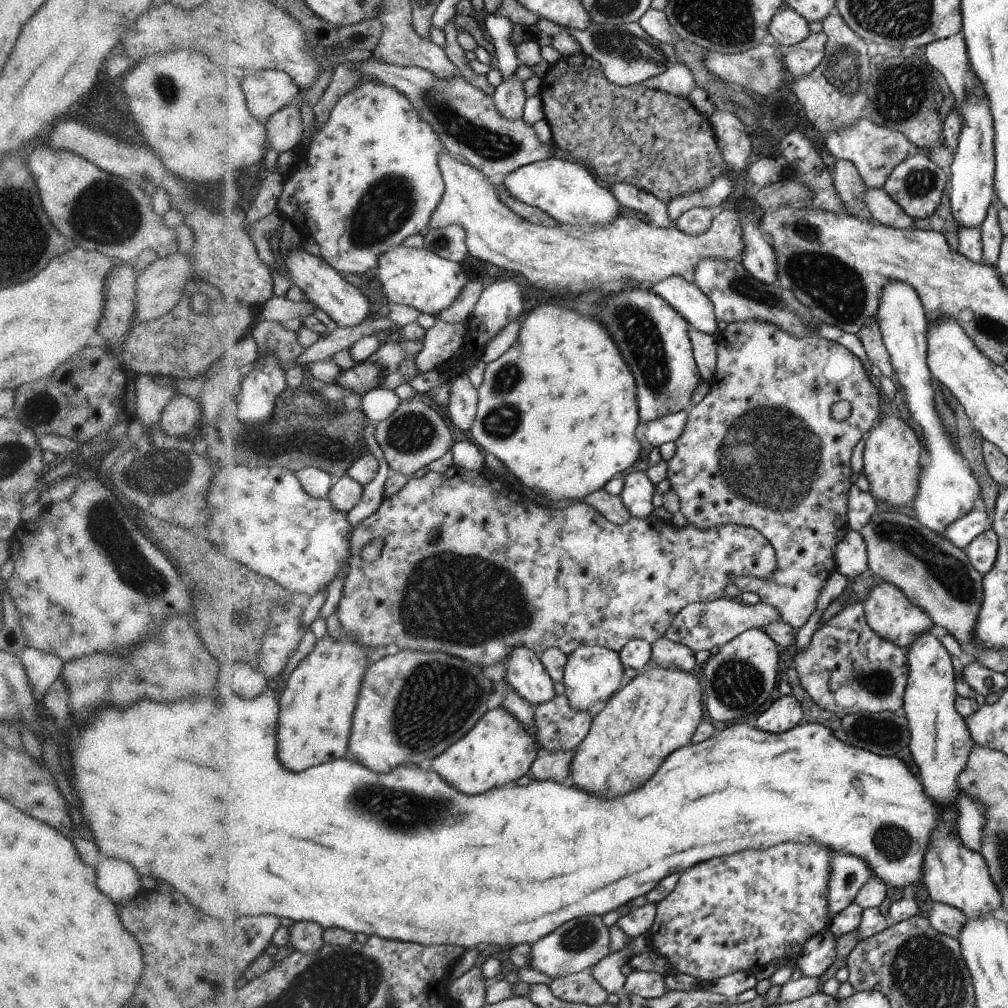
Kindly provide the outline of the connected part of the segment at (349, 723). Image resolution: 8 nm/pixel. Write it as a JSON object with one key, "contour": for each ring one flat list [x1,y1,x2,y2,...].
{"contour":[[341,630,339,638,333,638,329,632,317,640,314,650,304,658,290,675,282,695,282,716,280,716,280,760,292,768,292,772,304,772,308,768,334,762,348,756,351,751,350,736,354,726,354,712,358,706,358,696,362,690,362,680,368,672,368,648,360,644,360,636]]}

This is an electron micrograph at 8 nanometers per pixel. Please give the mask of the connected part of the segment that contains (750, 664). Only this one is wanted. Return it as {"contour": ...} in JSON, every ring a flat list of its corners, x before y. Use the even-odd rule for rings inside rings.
{"contour":[[753,628,738,634,736,638,721,646,717,654,710,655,709,659,700,667,700,674,704,679,704,696,707,700,705,710,708,711,708,719,732,723,733,720,754,714,759,708,762,708,777,686,776,677,780,650,776,642,770,638,770,634,764,632,764,628]]}

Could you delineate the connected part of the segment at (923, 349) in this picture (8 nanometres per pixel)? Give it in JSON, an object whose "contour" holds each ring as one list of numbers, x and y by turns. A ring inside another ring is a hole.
{"contour":[[892,280,892,283,887,284,883,288,883,296,880,299,877,317,879,318,884,346,886,346,888,354,890,354,890,362,894,370,893,379,896,384,899,383,902,386,898,391,902,390,902,398,904,398,904,404,908,408,908,414,918,424,917,432,922,432,919,440,924,440,923,456,921,458,923,460,923,476,920,479,920,492,916,494,916,500,912,500,911,509,914,510,916,520,922,526,926,526,928,530,932,530,938,536,945,536,944,532,946,532,946,528,954,520,958,520,960,516,964,516,964,514,968,514,972,509,982,506,980,498,982,489,970,465,967,463,968,457,965,457,964,454,960,454,956,450,954,440,946,432,946,426,944,426,938,410,936,410,936,402,934,402,936,384,933,376,931,376,930,364,928,364,928,354,930,354,927,348,928,320,920,294,916,292,916,288,912,288,912,284,904,284,902,280]]}

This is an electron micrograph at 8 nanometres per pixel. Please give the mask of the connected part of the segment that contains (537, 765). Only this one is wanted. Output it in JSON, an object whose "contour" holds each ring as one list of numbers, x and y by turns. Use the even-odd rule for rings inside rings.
{"contour":[[539,752,529,775,532,780,554,780,556,784,564,784,571,777,573,752]]}

